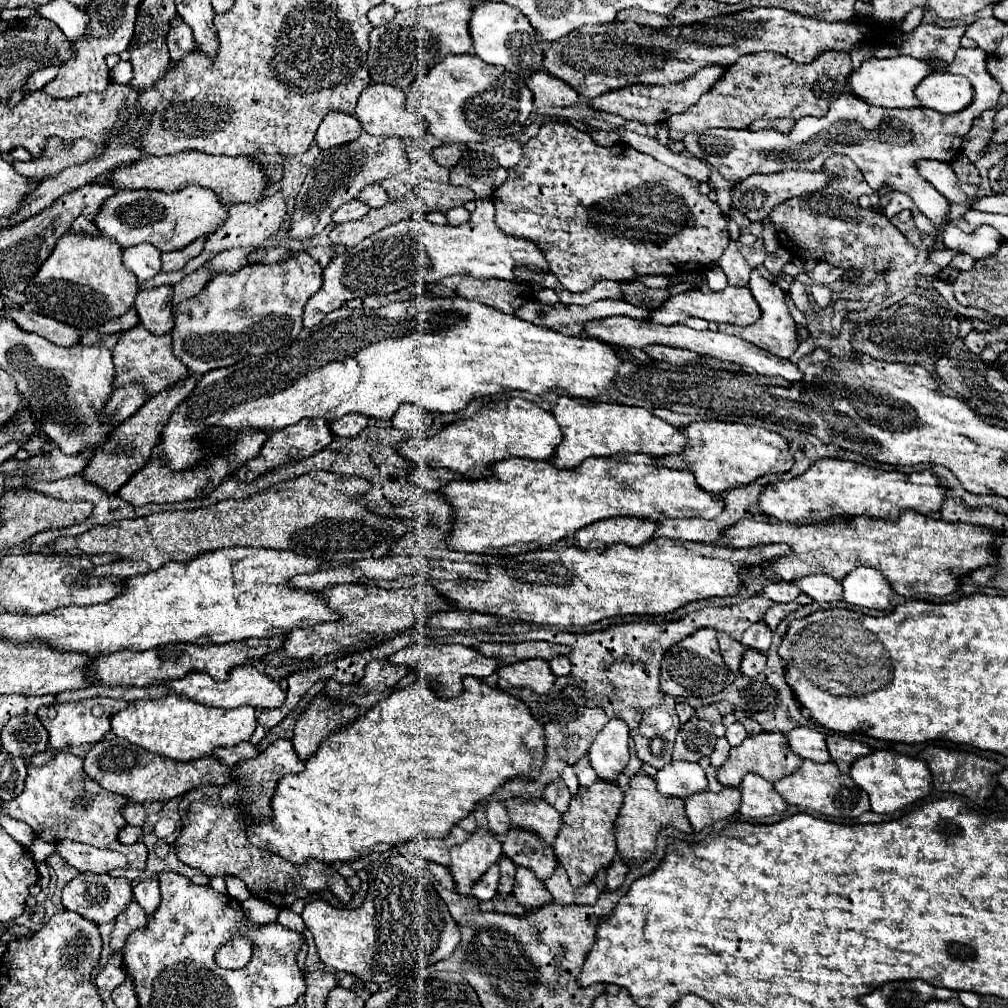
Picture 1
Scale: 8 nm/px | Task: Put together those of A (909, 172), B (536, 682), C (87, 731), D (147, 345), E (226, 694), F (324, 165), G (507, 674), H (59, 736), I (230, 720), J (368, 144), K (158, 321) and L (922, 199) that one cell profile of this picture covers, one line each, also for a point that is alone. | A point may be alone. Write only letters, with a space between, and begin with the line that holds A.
A L
B G
C H
D
E
F J
I
K

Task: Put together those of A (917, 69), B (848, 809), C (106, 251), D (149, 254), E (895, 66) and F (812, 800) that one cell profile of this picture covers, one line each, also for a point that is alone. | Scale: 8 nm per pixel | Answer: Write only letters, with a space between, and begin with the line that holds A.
A E
B F
C
D

